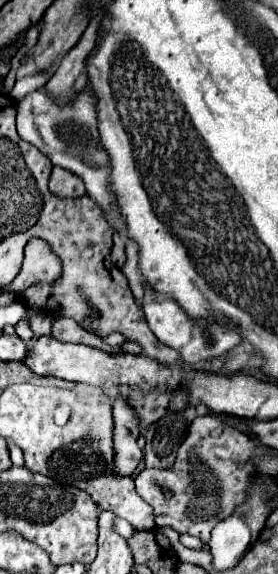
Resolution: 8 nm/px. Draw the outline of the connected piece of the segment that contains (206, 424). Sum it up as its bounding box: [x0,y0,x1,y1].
[134,417,258,543]

